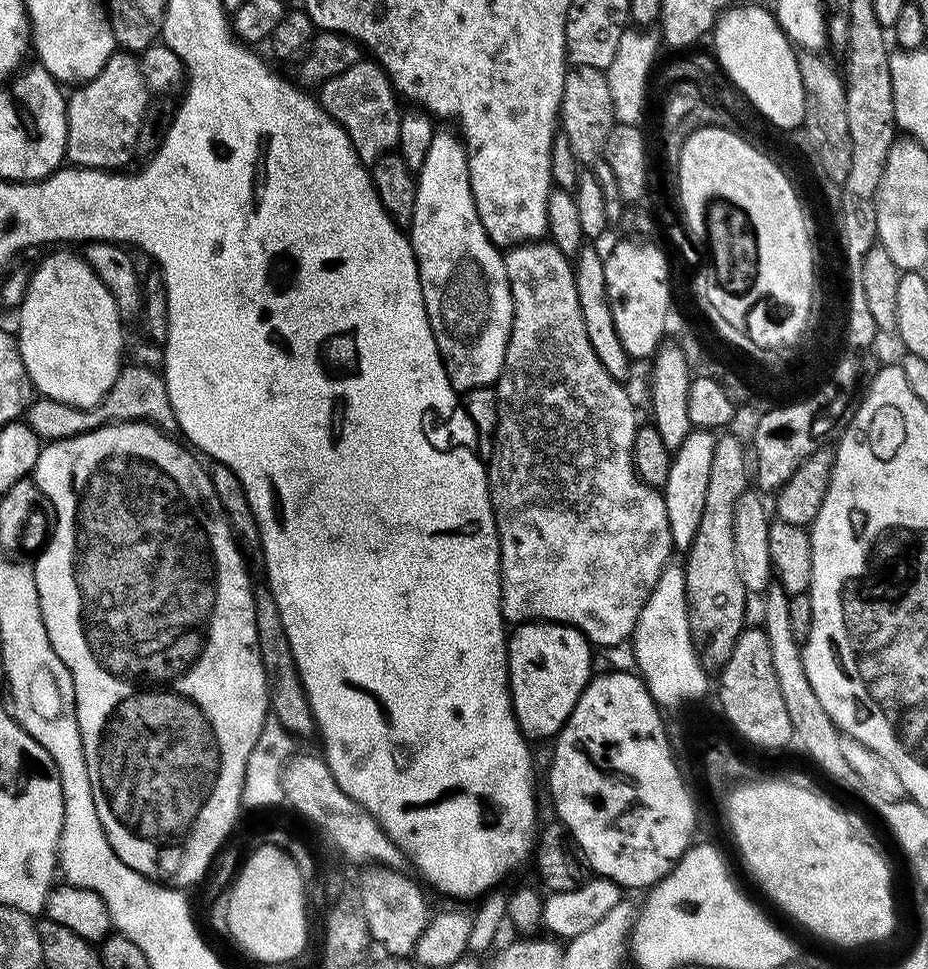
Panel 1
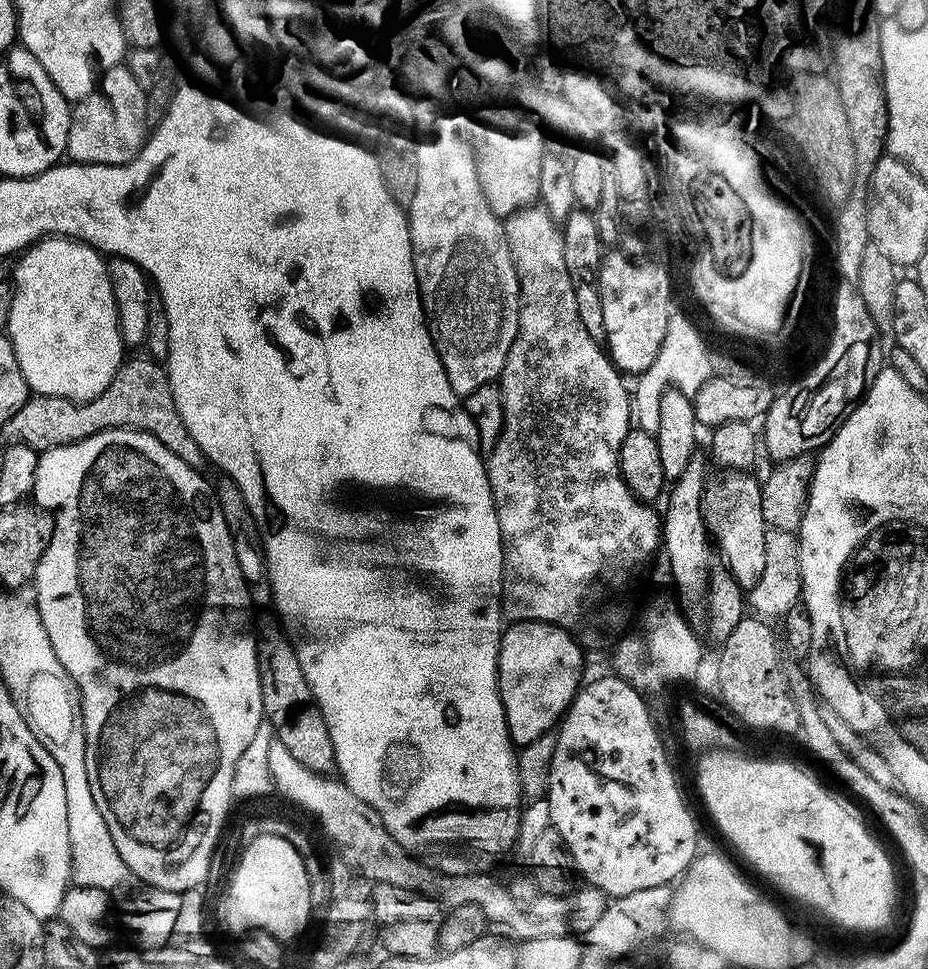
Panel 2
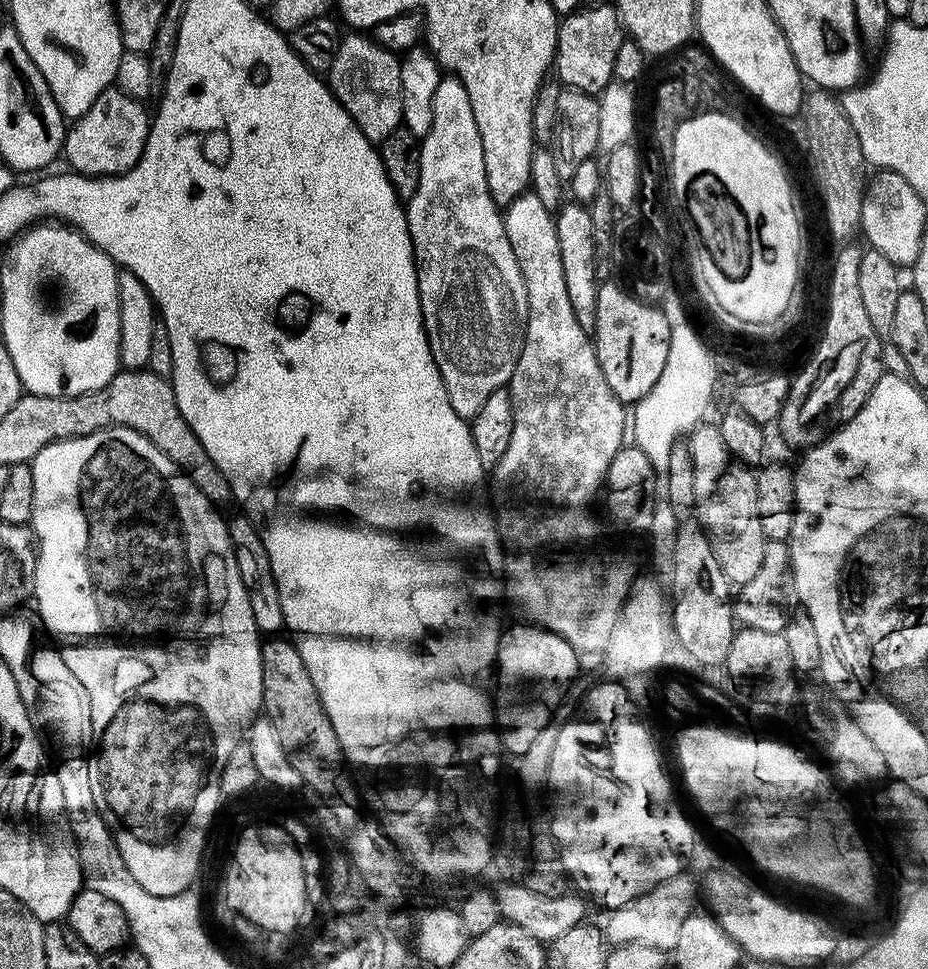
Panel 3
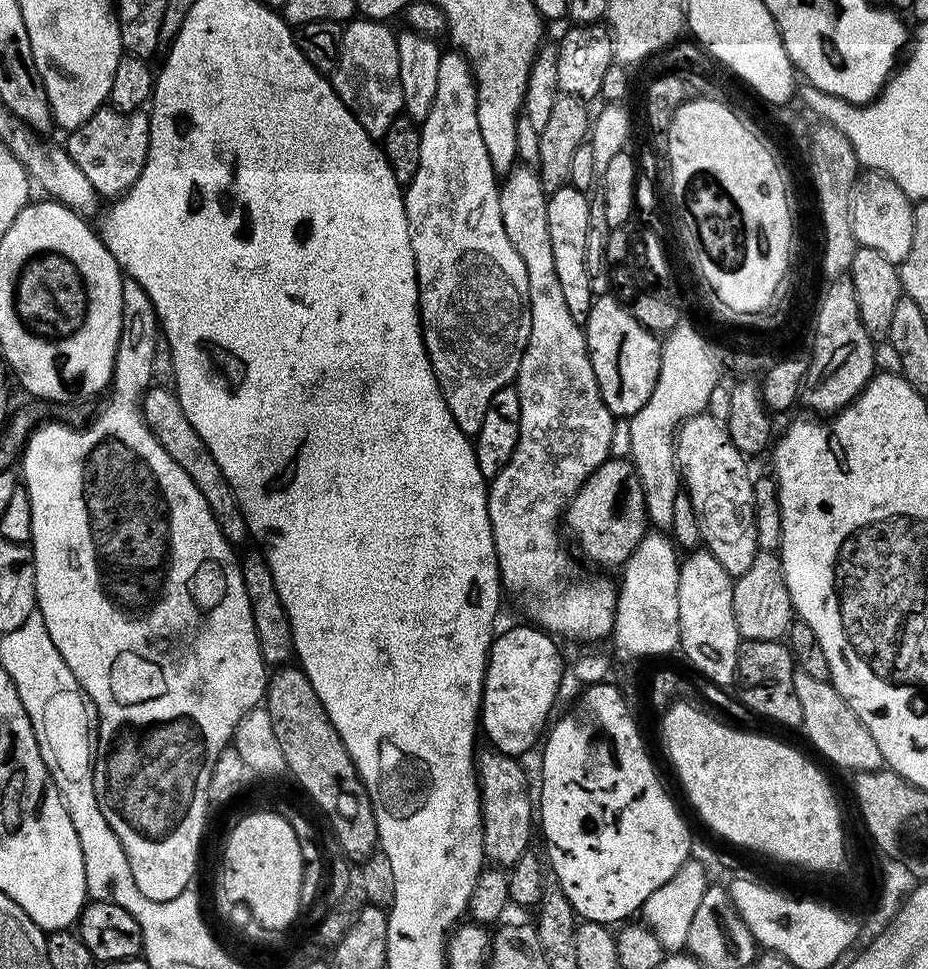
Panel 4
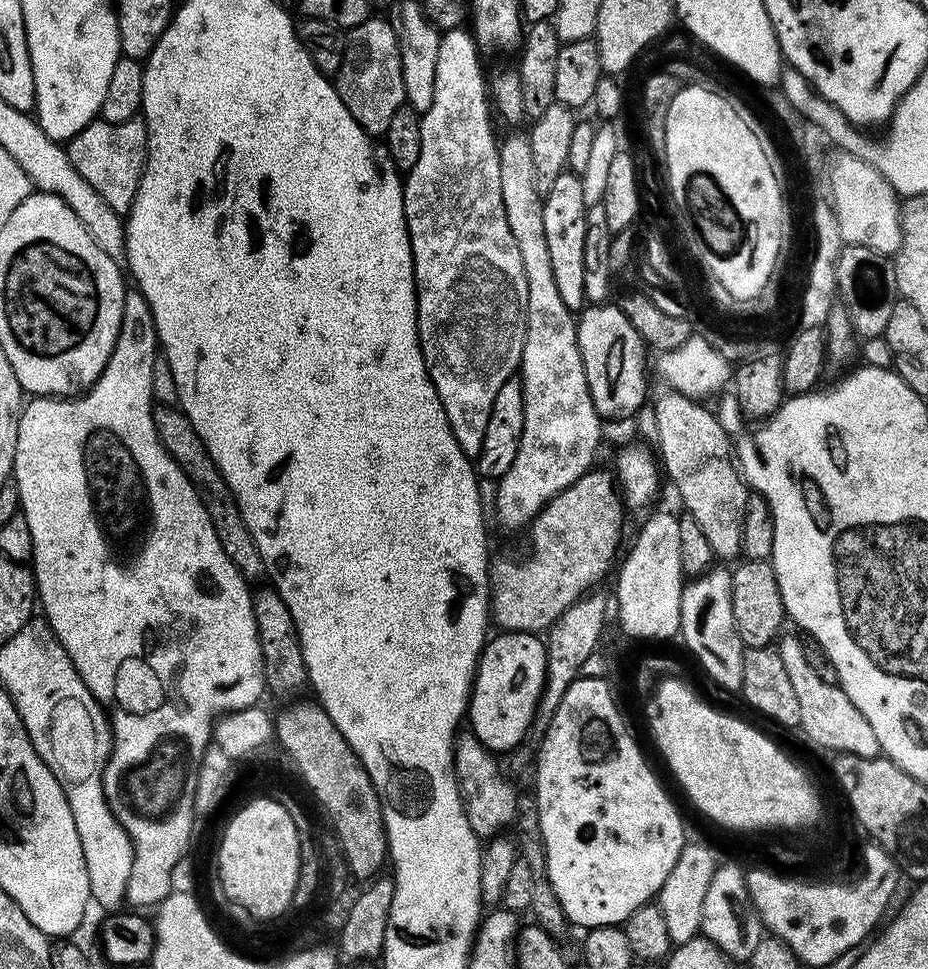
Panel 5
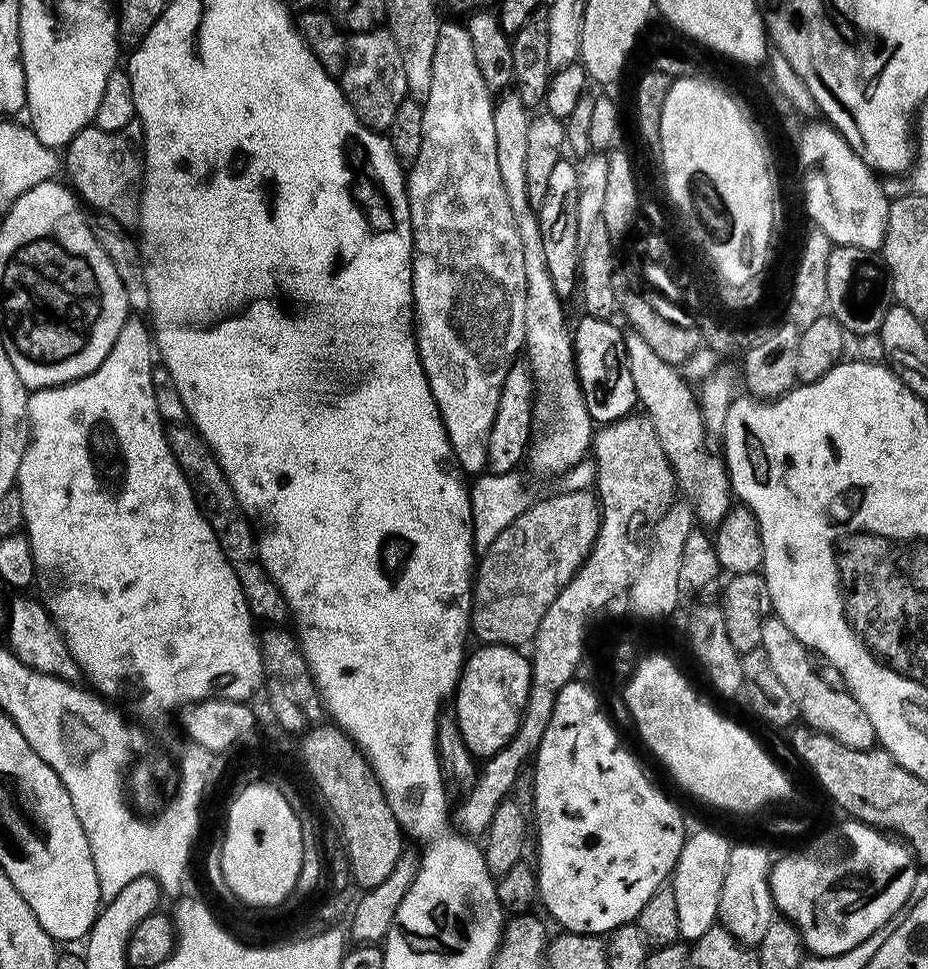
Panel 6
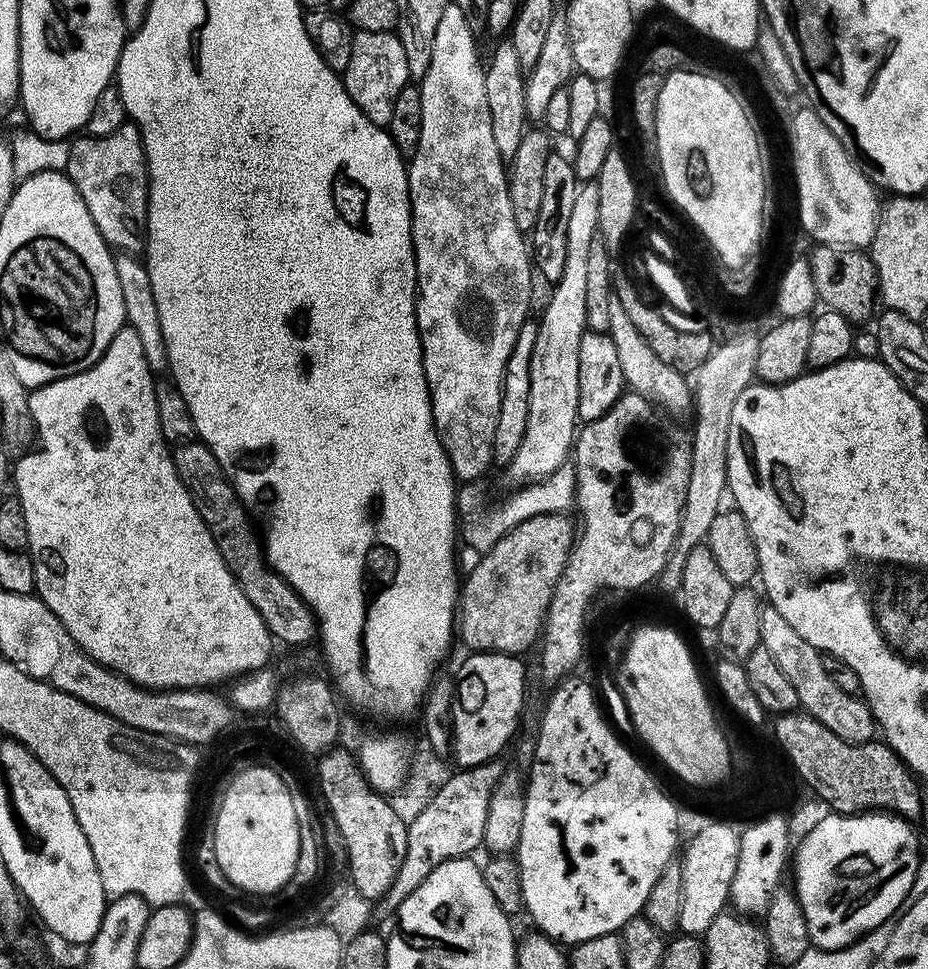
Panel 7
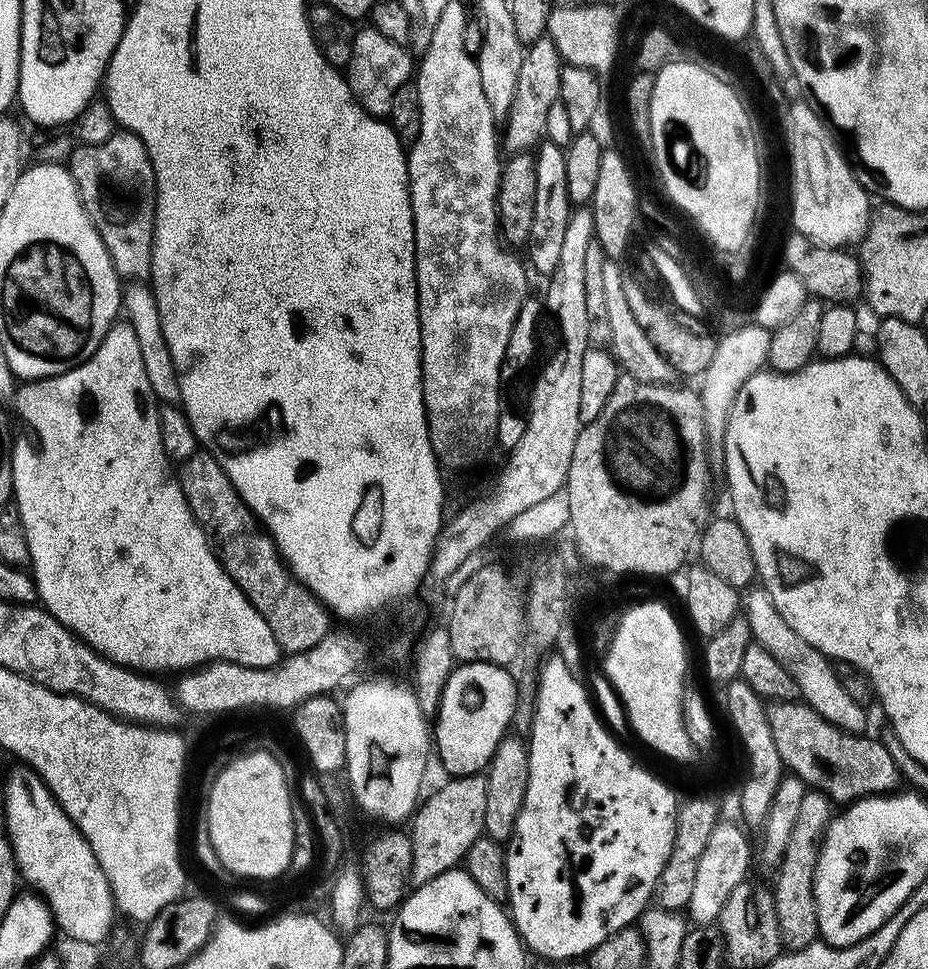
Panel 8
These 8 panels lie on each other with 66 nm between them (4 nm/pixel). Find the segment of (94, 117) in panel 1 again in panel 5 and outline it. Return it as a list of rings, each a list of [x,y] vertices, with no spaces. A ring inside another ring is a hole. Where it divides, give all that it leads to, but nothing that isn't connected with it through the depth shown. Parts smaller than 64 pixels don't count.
[[[99,118],[82,129],[73,140],[67,141],[68,158],[78,172],[119,214],[132,207],[144,163],[148,161],[148,127],[143,119],[111,124]]]

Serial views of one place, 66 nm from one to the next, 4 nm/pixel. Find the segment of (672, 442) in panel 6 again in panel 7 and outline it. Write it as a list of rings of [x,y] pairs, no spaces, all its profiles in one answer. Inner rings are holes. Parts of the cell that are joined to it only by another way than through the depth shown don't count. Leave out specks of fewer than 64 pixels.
[[[615,299],[610,302],[610,326],[607,333],[618,349],[618,362],[622,362],[624,383],[631,391],[644,396],[668,414],[688,412],[693,407],[693,389],[690,387],[689,377],[674,370],[674,366],[666,366],[666,362],[662,362],[662,358],[658,358],[658,354],[650,350],[650,342],[646,342],[646,338],[642,338],[642,334],[634,330],[634,322],[630,322],[626,310],[622,310],[622,302]]]

